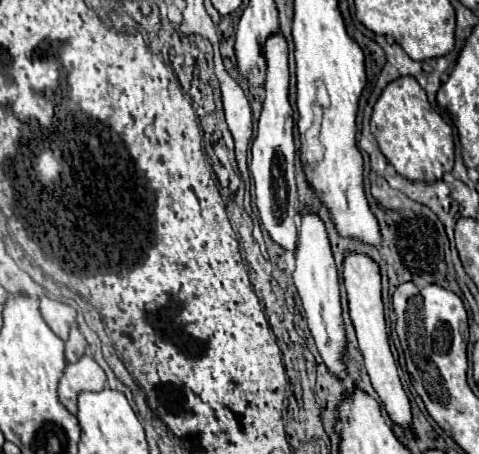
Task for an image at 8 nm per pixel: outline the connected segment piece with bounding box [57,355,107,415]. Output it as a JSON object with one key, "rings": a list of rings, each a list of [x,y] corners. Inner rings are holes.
{"rings":[[[83,355],[75,363],[67,363],[59,379],[59,401],[69,413],[77,413],[77,395],[81,391],[101,391],[105,387],[105,371],[91,355]]]}

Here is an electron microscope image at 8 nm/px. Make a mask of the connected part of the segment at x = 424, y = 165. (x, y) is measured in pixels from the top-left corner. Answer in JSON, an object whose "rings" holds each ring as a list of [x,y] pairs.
{"rings":[[[399,77],[383,89],[373,105],[371,133],[395,171],[411,181],[423,179],[429,183],[441,179],[443,173],[453,169],[453,133],[447,133],[447,123],[429,105],[425,91],[415,77]]]}

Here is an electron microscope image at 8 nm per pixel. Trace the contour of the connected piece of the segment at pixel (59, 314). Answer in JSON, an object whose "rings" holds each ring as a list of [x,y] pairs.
{"rings":[[[41,297],[41,315],[45,319],[45,323],[51,327],[51,331],[61,337],[63,341],[67,341],[69,337],[69,325],[75,323],[75,315],[77,311],[61,301],[49,299],[49,297]]]}

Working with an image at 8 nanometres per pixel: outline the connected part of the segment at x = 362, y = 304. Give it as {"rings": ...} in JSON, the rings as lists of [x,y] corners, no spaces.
{"rings":[[[347,255],[343,261],[343,275],[345,275],[345,289],[349,299],[349,313],[357,331],[359,349],[365,357],[365,367],[371,379],[373,389],[377,391],[387,415],[391,421],[407,431],[411,431],[411,407],[409,399],[401,387],[397,365],[393,361],[389,339],[387,339],[387,325],[385,325],[385,311],[381,301],[381,275],[375,261],[371,261],[367,255]]]}

